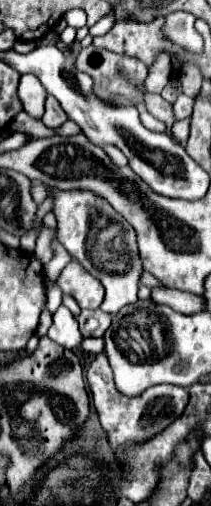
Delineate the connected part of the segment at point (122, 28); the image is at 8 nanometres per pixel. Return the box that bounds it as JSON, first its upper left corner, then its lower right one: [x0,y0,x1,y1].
[94,19,180,65]

